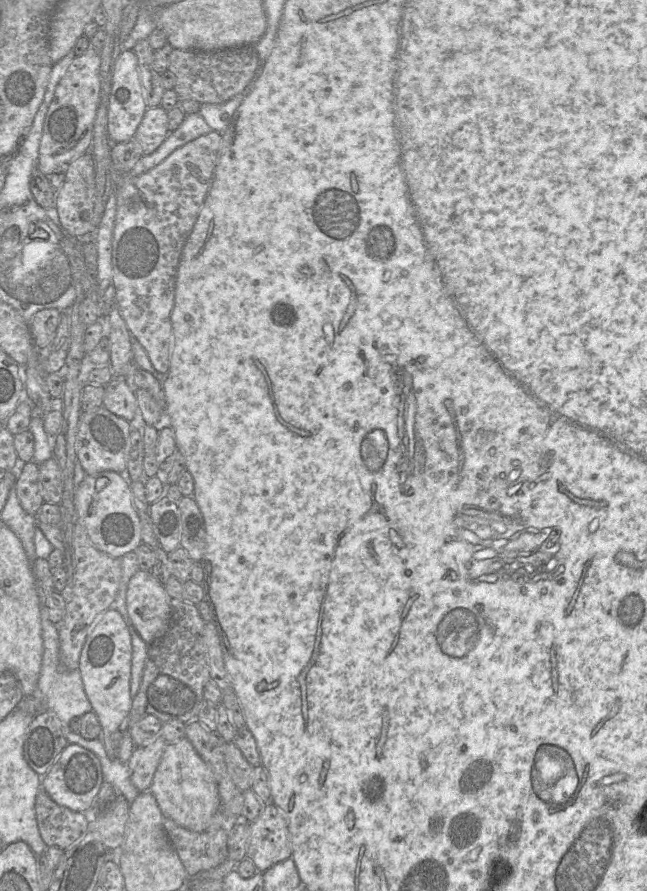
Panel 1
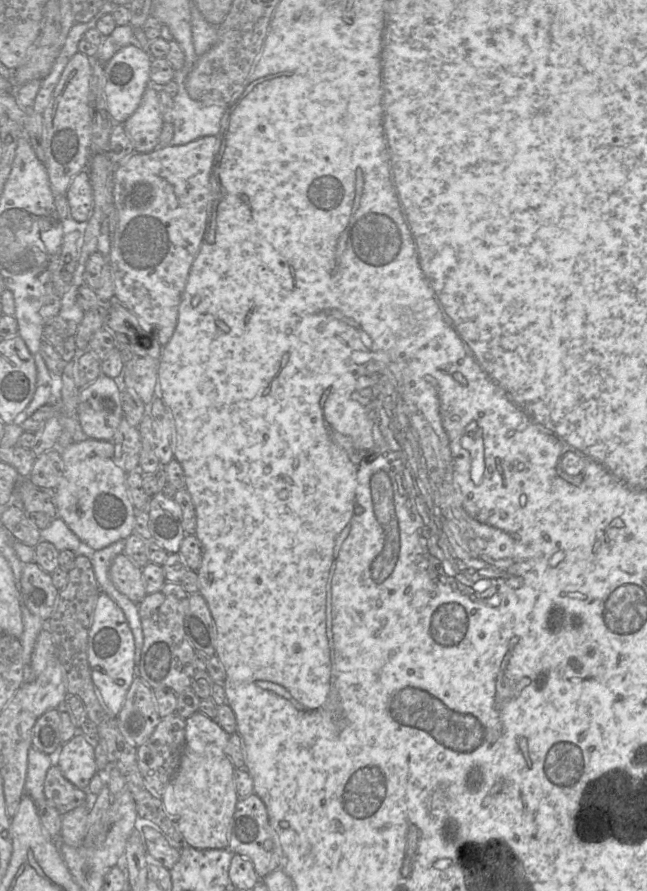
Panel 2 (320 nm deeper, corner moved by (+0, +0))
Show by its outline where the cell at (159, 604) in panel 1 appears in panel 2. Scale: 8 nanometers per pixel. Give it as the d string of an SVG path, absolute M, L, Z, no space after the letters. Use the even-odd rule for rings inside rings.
M124 553L118 554L110 566L110 579L116 589L136 604L147 595L142 568Z

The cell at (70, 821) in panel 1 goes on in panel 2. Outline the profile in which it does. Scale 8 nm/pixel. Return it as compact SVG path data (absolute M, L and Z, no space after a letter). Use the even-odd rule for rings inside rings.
M58 765L48 769L44 795L48 804L55 807L62 816L87 802L86 792L69 782Z

